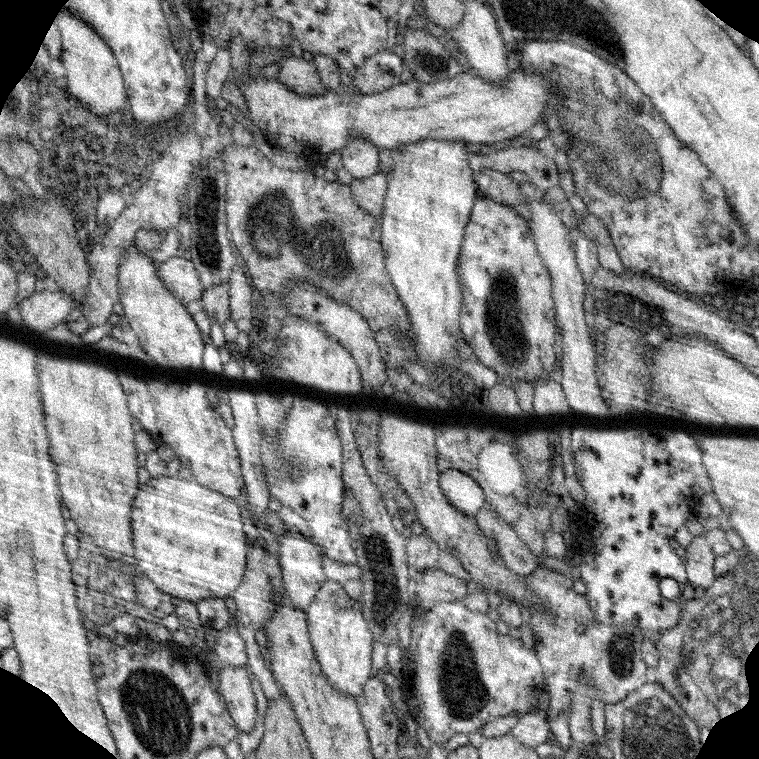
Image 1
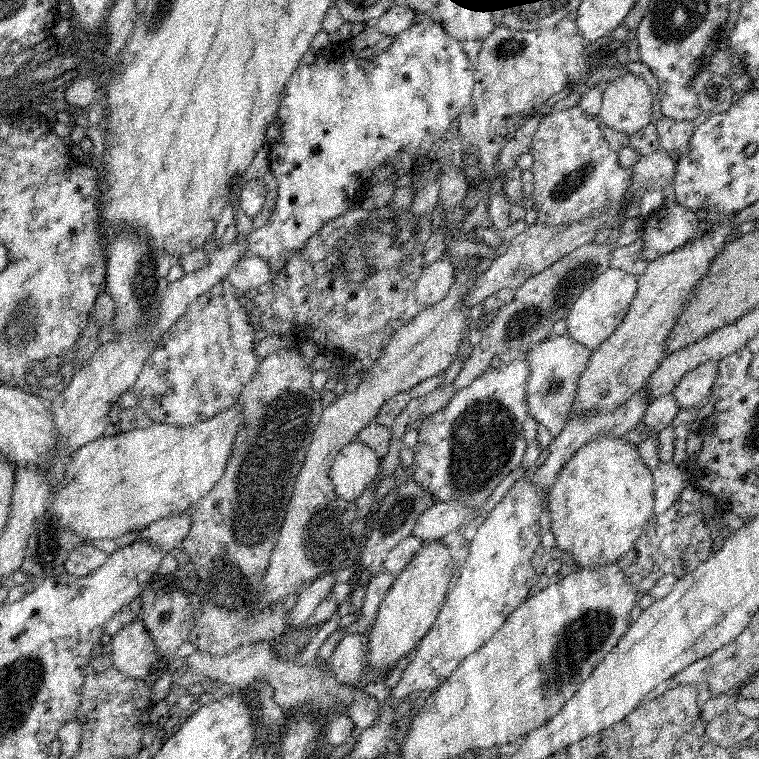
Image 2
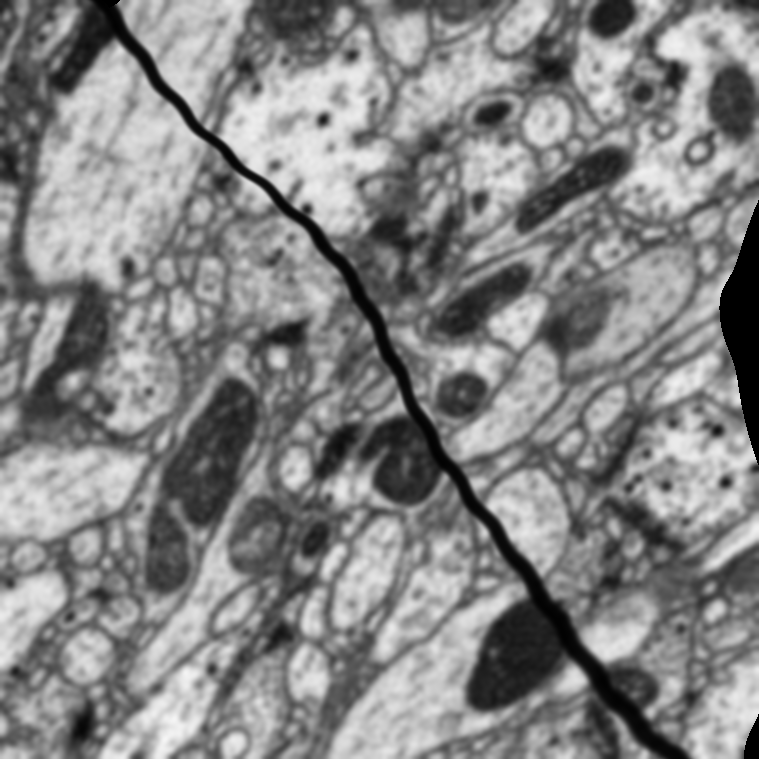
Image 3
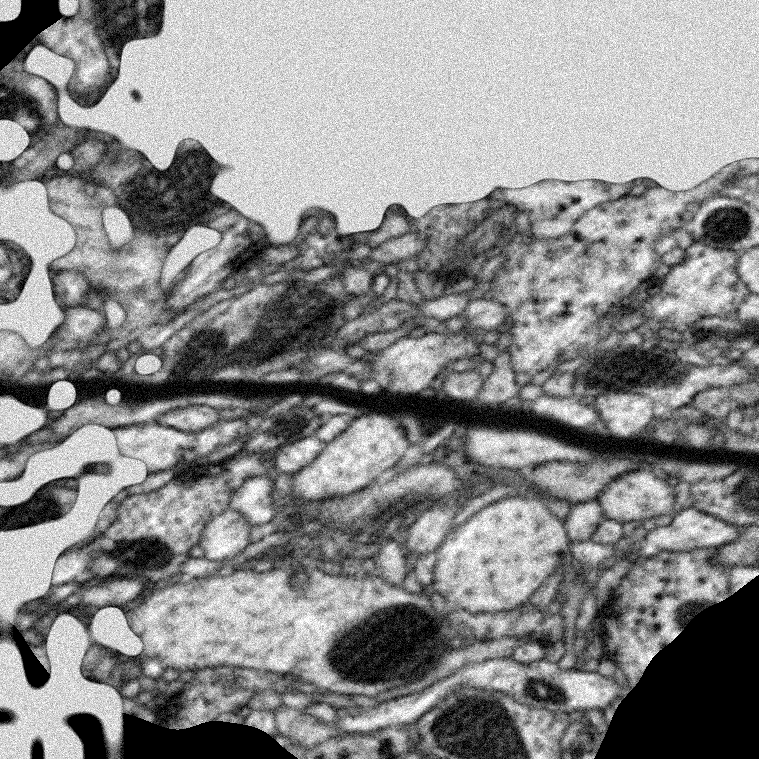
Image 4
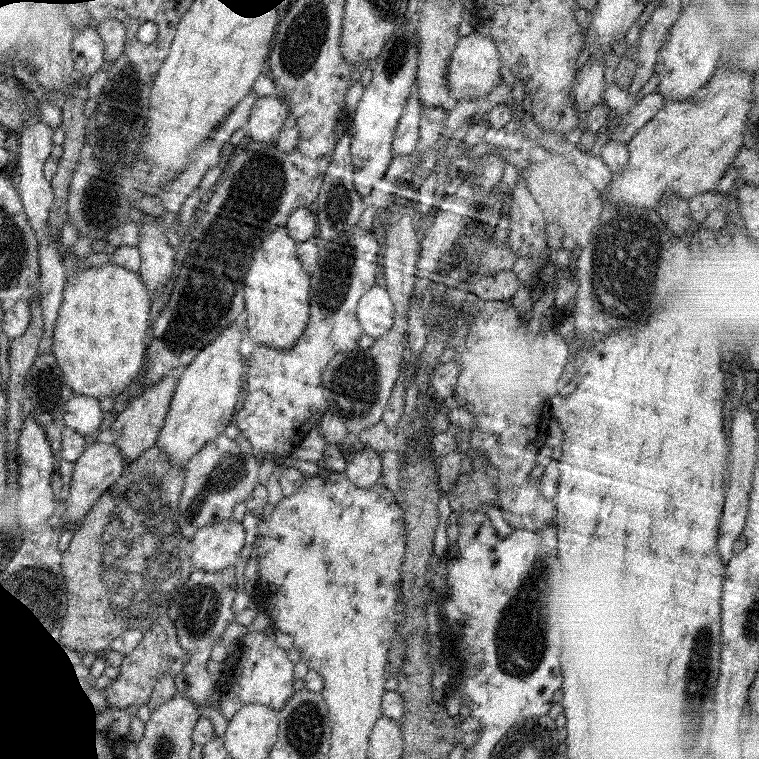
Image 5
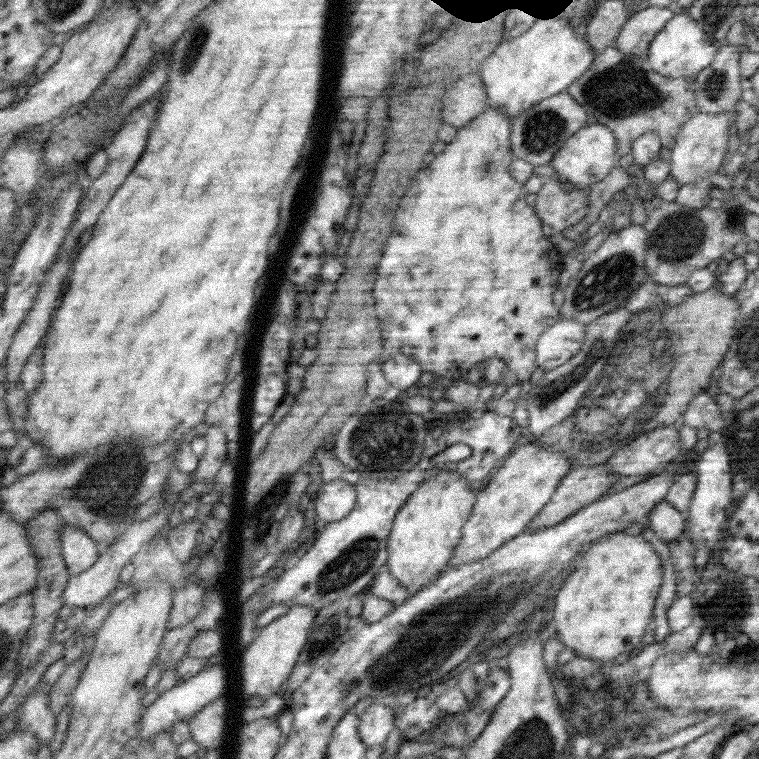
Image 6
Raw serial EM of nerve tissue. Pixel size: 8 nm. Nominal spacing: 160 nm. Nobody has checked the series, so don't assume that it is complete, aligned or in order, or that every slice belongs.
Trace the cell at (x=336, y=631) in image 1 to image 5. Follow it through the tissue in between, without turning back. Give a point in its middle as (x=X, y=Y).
(x=214, y=546)

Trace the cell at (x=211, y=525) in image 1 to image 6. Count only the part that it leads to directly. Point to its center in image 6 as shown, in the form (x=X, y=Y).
(x=603, y=608)

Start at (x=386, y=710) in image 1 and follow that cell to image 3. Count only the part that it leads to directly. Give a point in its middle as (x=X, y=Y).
(x=609, y=249)

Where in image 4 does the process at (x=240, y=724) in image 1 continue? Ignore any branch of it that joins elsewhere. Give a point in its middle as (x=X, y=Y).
(x=645, y=495)

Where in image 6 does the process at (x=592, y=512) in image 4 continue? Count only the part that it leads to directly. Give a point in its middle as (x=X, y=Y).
(x=667, y=523)

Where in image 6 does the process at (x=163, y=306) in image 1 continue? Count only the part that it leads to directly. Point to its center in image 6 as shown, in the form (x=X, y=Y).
(x=427, y=529)

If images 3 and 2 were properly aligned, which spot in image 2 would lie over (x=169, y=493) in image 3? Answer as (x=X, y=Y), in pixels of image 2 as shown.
(x=222, y=498)

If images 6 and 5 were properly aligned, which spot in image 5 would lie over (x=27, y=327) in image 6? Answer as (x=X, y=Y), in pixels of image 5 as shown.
(x=756, y=365)

